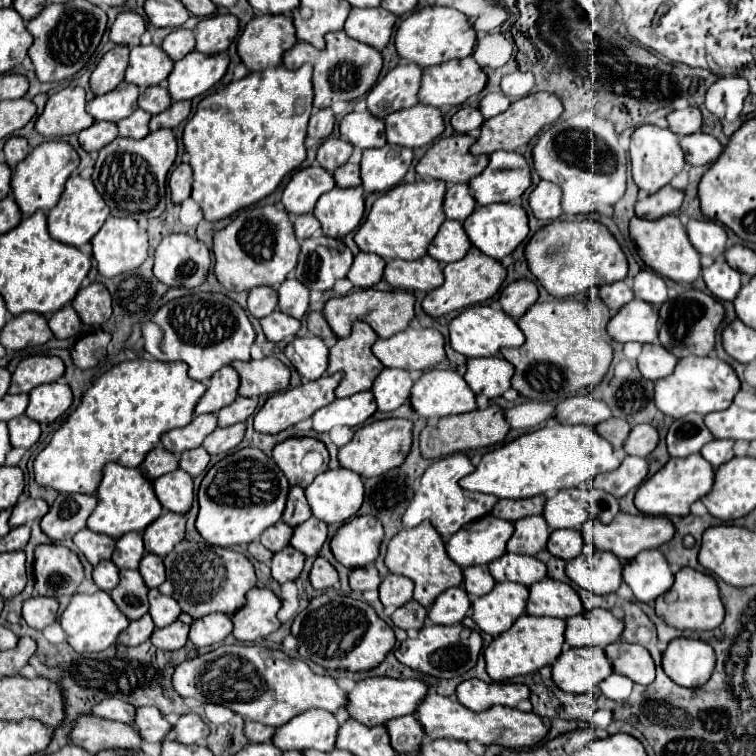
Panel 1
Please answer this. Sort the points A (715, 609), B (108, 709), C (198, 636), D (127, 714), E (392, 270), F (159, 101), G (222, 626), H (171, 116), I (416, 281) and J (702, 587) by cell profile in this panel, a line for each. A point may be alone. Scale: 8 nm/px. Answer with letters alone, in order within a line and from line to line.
A J
B D
C G
E I
F
H

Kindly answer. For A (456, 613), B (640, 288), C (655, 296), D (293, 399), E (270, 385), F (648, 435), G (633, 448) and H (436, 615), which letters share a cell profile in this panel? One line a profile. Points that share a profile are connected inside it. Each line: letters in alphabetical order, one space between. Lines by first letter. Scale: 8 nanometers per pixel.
A H
B C
D
E
F G

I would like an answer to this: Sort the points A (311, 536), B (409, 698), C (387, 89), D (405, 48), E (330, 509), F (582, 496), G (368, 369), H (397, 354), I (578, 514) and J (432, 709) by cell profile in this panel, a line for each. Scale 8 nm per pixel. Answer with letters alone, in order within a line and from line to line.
A
B
C
D
E
F I
G
H
J

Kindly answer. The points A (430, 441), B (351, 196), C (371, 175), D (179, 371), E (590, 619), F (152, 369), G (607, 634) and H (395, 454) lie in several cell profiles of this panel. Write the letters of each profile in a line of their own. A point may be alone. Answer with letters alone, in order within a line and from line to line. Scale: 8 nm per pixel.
A
B
C
D F
E G
H

